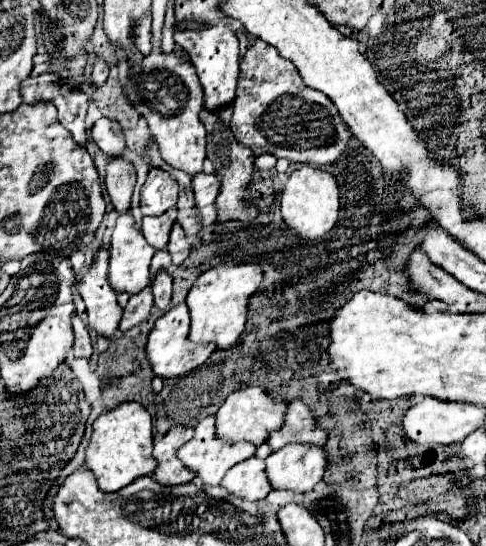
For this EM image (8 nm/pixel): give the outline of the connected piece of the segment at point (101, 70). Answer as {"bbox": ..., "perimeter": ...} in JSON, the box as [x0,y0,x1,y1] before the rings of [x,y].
{"bbox":[91,61,109,87],"perimeter":[[[97,61],[97,63],[93,65],[93,71],[91,71],[91,83],[93,83],[93,87],[101,87],[101,85],[105,83],[107,75],[109,75],[107,63],[105,63],[105,61]]]}

